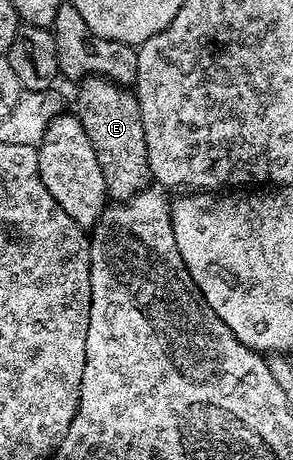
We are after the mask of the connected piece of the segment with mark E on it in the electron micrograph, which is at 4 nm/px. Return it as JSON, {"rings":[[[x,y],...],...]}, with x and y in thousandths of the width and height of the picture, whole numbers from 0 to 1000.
{"rings":[[[334,163],[273,174],[263,189],[256,248],[283,272],[283,289],[324,324],[338,367],[352,367],[358,420],[375,435],[423,437],[461,428],[512,404],[515,383],[502,350],[502,289],[488,289],[488,246],[464,204],[437,187],[382,180]]]}

